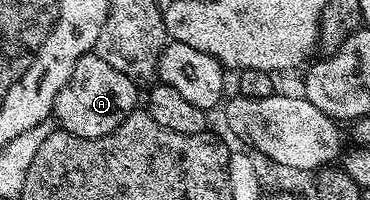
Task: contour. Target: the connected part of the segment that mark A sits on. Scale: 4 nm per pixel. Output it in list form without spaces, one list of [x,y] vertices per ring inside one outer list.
[[[95,53],[81,56],[69,76],[69,80],[61,88],[55,101],[53,118],[64,130],[73,136],[82,138],[100,138],[112,132],[125,119],[136,113],[139,102],[140,87],[125,72],[117,72],[110,64],[105,64],[101,56]]]

